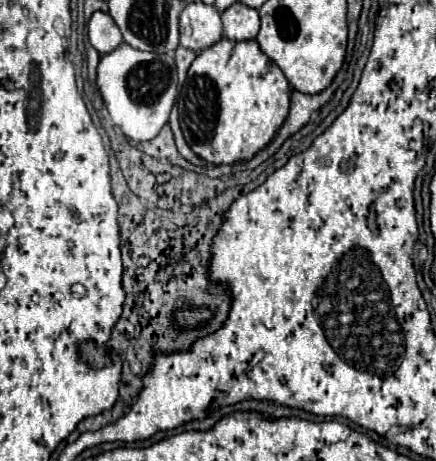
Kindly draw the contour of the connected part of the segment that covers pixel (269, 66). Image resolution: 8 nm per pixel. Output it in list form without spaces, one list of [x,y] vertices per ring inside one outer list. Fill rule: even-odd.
[[[228,39],[218,41],[206,51],[198,53],[188,69],[188,77],[178,95],[180,127],[190,149],[212,165],[234,165],[240,161],[250,161],[258,151],[262,151],[278,133],[290,111],[292,87],[280,67],[268,59],[256,41],[232,43]]]

